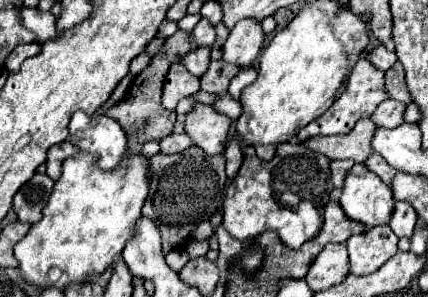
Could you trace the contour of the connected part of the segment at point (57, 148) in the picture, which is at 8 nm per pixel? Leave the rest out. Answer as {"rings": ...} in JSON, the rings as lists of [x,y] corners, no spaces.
{"rings":[[[63,141],[63,143],[59,143],[59,145],[53,145],[51,149],[49,149],[49,153],[47,153],[47,175],[51,177],[51,179],[59,179],[61,177],[61,163],[67,159],[67,157],[71,157],[71,155],[75,155],[79,149],[75,149],[75,145],[71,145],[69,141]]]}

